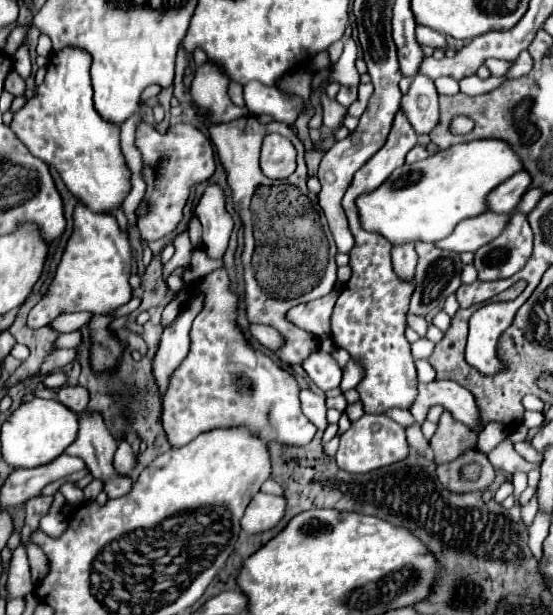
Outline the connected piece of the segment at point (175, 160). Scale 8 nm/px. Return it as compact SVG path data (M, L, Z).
M141 122L137 126L135 146L141 152L143 160L141 176L147 184L145 196L141 200L141 206L145 206L147 212L143 216L137 216L137 228L147 242L153 242L171 234L177 228L177 224L183 218L183 208L189 200L191 188L201 182L207 182L213 176L215 172L213 146L209 138L191 124L171 126L169 132L161 134L155 130L155 126L147 122Z

